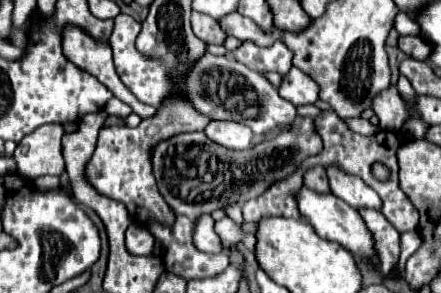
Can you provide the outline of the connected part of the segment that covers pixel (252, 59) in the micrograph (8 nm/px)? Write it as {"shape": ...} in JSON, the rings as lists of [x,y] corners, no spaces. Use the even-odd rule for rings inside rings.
{"shape":[[[245,41],[237,51],[233,51],[233,57],[253,71],[277,71],[279,75],[285,75],[291,69],[293,53],[281,41],[273,47],[257,47],[255,43]]]}

